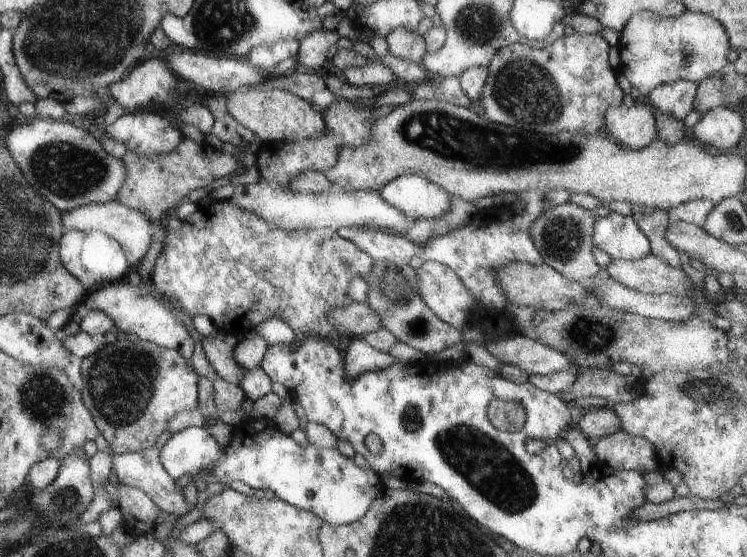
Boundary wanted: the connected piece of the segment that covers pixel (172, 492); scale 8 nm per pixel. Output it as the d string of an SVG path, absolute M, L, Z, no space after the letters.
M157 446L153 448L147 448L147 450L141 450L141 452L133 452L133 454L113 454L113 460L111 460L111 474L115 478L119 478L119 482L123 486L129 486L129 488L137 488L141 492L145 492L151 502L161 510L161 512L167 512L167 514L175 514L175 516L183 516L187 514L187 504L185 504L185 498L183 498L183 490L177 490L175 486L175 480L165 472L165 468L161 466L159 462L159 450Z

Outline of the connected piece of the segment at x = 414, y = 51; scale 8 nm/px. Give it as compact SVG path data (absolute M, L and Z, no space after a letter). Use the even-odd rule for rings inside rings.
M397 28L397 30L391 30L385 36L385 40L387 40L387 52L391 56L421 66L421 60L427 52L423 36L417 36L417 32L409 32L405 28Z

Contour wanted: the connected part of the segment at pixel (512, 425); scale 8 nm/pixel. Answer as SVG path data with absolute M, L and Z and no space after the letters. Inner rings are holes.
M489 400L487 418L501 432L517 432L525 424L525 410L517 402Z

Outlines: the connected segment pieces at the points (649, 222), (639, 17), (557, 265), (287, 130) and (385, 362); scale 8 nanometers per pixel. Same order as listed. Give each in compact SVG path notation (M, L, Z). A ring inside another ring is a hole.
M631 206L631 216L637 222L639 230L649 238L651 254L679 270L683 264L683 254L671 248L671 244L665 240L665 230L669 226L667 210L657 210L649 206Z
M685 10L679 16L659 16L655 12L633 14L627 20L627 24L623 26L623 30L619 32L617 48L619 48L617 72L625 74L629 84L633 88L637 88L643 96L647 96L653 88L669 84L669 82L687 80L687 82L699 84L701 80L709 78L711 74L717 74L717 70L721 70L725 64L729 64L725 60L725 56L727 56L731 44L729 44L729 36L727 36L725 28L721 26L721 22L717 22L715 18L707 18L707 14L695 14L695 12Z
M567 200L565 204L559 204L555 208L547 208L545 212L541 212L531 222L527 234L533 246L537 248L537 252L541 254L543 264L547 264L549 268L553 268L555 272L559 272L563 278L571 282L589 282L601 270L601 266L591 256L591 248L595 248L593 222L595 222L595 216L589 210L569 204Z
M239 88L231 94L225 94L227 112L239 124L251 130L261 142L301 142L301 140L317 140L325 134L325 120L323 114L313 110L313 106L285 90L253 90L253 88Z
M353 338L347 348L347 354L343 356L343 374L347 376L347 380L355 380L365 372L385 370L395 362L397 362L397 358L393 358L391 354L383 354L383 352L371 348L361 338Z

